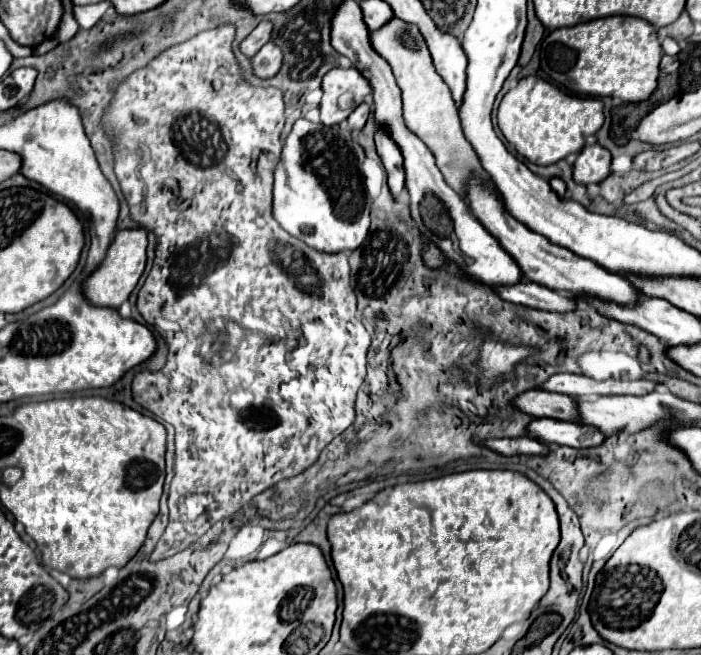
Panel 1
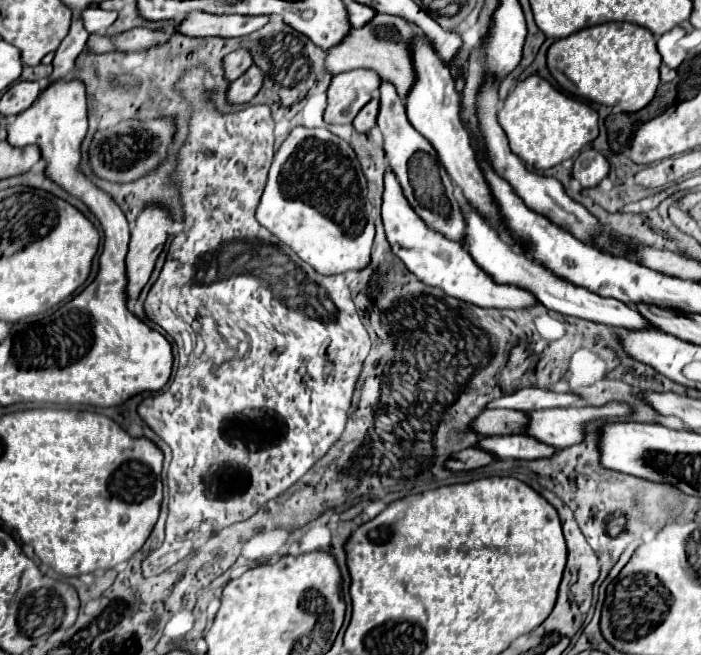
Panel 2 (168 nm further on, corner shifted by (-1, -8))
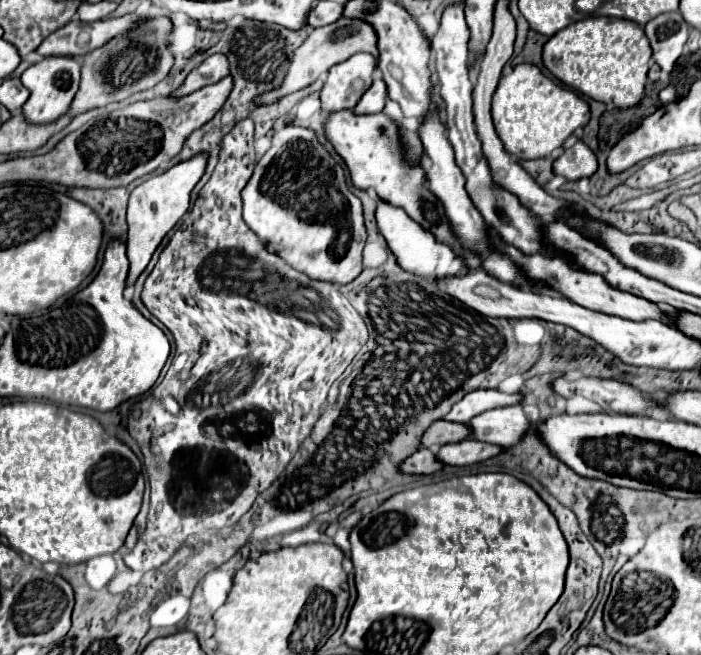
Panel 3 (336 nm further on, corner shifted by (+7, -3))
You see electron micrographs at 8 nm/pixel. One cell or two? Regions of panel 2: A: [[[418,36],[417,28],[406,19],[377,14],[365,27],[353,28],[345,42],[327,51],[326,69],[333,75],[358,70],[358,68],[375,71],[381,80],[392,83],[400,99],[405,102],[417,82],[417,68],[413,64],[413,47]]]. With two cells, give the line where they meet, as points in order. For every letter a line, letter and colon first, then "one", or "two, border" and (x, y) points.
A: one

